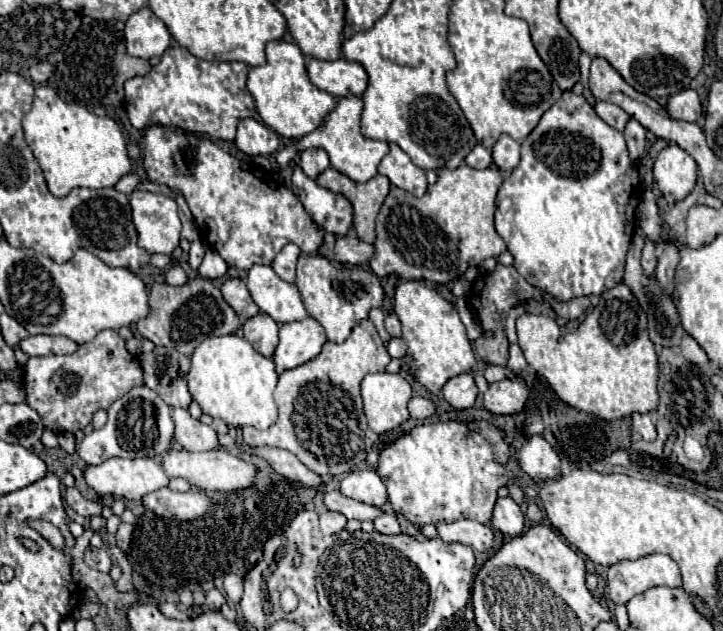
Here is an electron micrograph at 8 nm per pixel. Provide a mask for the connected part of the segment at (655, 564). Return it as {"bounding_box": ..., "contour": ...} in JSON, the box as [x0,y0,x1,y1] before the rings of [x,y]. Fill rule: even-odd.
{"bounding_box":[607,554,681,604],"contour":[[[649,554],[639,560],[617,562],[607,570],[609,600],[613,604],[627,604],[633,596],[653,586],[681,586],[681,572],[671,556]]]}

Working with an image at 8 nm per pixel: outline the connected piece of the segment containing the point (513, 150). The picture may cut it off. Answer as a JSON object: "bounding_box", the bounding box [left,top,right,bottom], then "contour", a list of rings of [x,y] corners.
{"bounding_box":[491,134,519,170],"contour":[[[501,134],[491,152],[499,170],[513,170],[519,164],[519,142],[507,134]]]}

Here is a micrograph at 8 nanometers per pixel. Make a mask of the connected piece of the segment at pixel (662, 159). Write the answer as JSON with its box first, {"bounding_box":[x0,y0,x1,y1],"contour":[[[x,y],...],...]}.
{"bounding_box":[653,144,697,202],"contour":[[[677,144],[663,148],[653,164],[655,182],[667,202],[683,200],[695,186],[697,162]]]}

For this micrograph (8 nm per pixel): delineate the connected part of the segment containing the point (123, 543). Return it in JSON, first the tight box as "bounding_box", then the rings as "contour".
{"bounding_box":[115,524,133,554],"contour":[[[121,524],[117,534],[115,534],[115,540],[117,540],[117,546],[123,550],[123,554],[129,552],[129,544],[131,544],[131,532],[133,532],[133,526],[131,524]]]}

